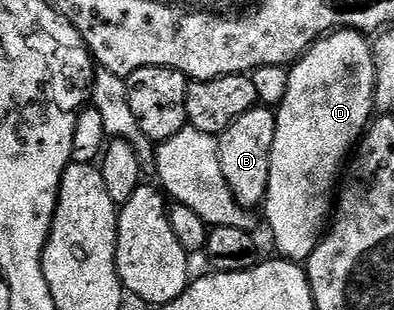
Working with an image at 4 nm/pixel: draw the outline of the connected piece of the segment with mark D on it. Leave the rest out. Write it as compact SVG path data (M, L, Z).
M337 29L336 32L321 37L291 66L286 99L282 99L275 110L276 130L274 147L270 151L270 179L262 202L264 217L272 232L272 241L281 258L304 263L316 250L334 209L334 194L337 192L342 170L363 137L364 130L373 120L375 107L372 46L369 38L355 29Z

